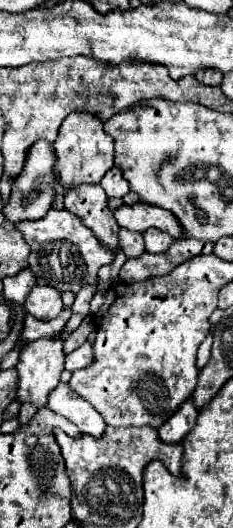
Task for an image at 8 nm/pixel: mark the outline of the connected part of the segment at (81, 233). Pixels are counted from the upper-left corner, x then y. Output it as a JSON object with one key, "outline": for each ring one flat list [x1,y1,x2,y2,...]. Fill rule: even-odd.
{"outline":[[50,209,46,217,42,217,40,221,20,221,16,223,16,229,24,233,24,239,32,249,28,263,36,279,44,281,46,285,54,287,60,293,64,291,78,293,84,285,94,285,98,279,98,269,110,265,116,257,110,249,104,249,104,245,100,245,100,241,80,221,80,217,74,217,66,209,64,211]]}

